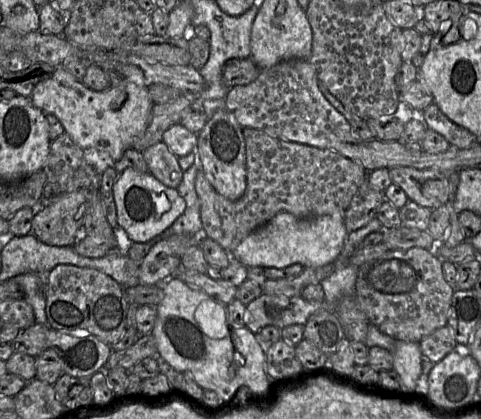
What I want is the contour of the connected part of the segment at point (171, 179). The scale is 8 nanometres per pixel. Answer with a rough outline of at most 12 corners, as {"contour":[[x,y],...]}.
{"contour":[[165,143],[142,153],[149,172],[171,188],[184,170]]}

